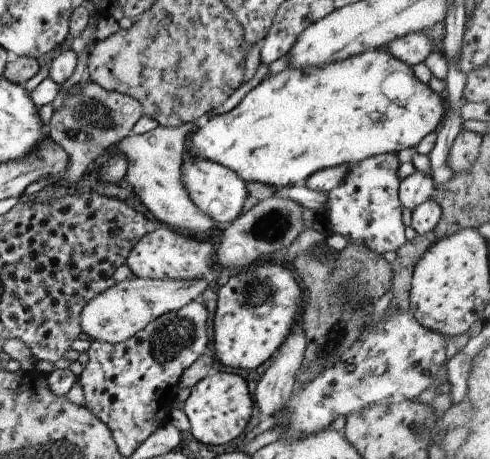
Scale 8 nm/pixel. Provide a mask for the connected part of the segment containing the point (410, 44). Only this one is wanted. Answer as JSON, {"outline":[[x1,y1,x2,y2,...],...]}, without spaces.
{"outline":[[418,32,393,39,391,43,387,43,379,50,387,51,389,55,403,61,407,66,413,66,422,63,429,53,435,52,435,45,433,45,431,35]]}

